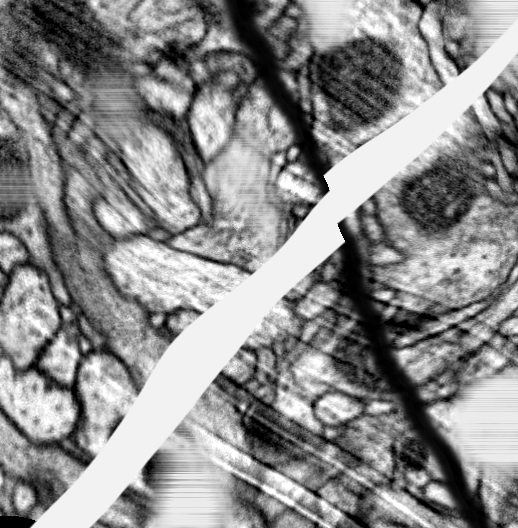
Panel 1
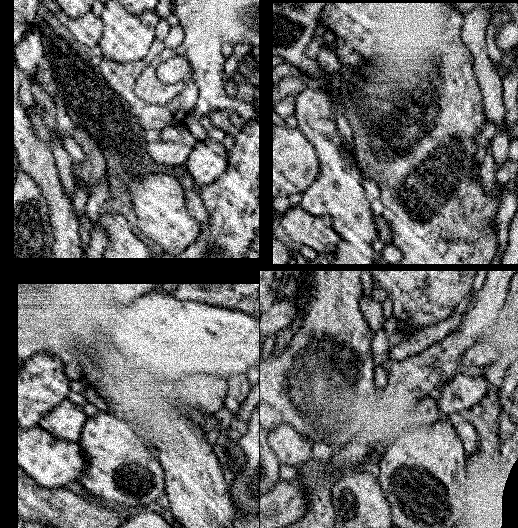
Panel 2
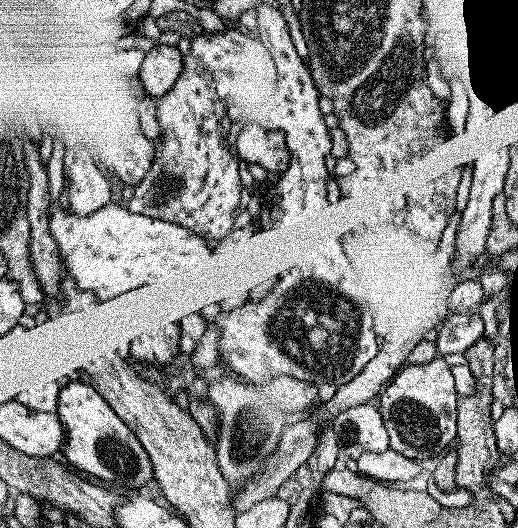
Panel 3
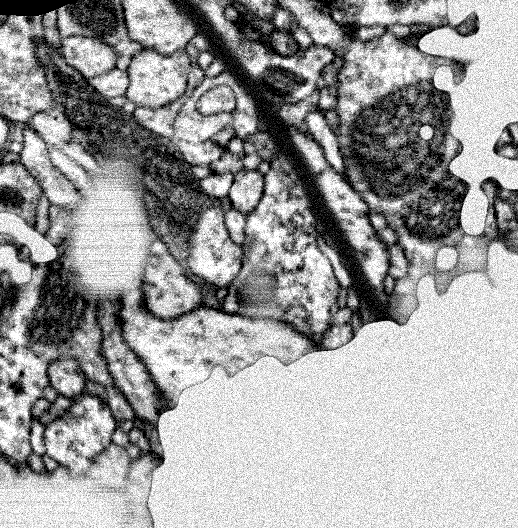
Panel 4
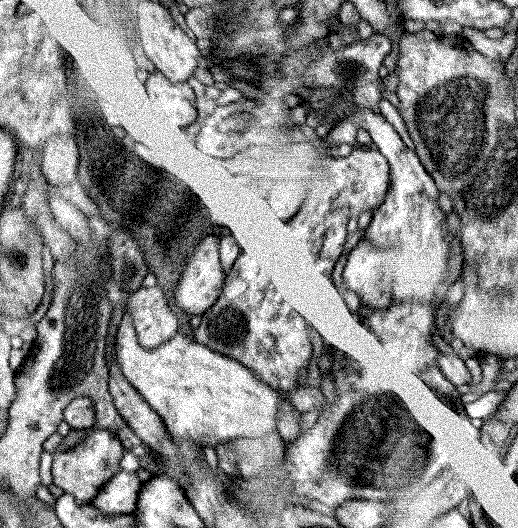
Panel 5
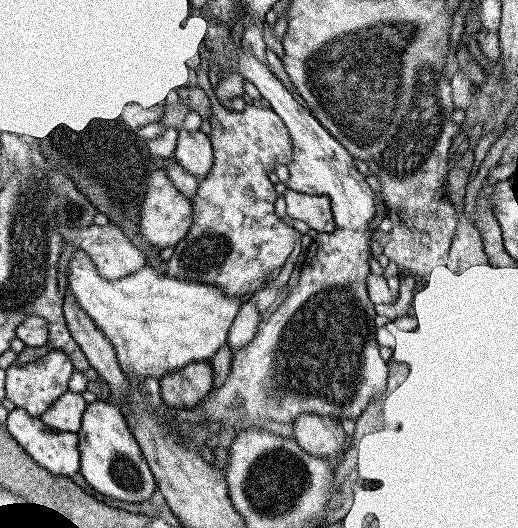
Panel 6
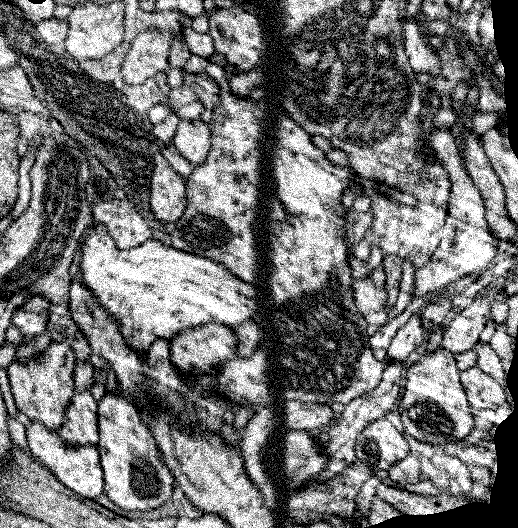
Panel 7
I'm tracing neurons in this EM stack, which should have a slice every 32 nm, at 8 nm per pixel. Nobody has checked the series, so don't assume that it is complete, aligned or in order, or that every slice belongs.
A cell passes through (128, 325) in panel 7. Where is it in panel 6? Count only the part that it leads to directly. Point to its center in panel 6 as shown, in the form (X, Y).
(155, 326)

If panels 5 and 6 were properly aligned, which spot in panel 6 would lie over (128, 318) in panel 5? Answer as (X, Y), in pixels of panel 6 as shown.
(82, 251)

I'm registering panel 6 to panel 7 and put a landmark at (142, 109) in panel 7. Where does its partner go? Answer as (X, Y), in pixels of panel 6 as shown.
(137, 126)

